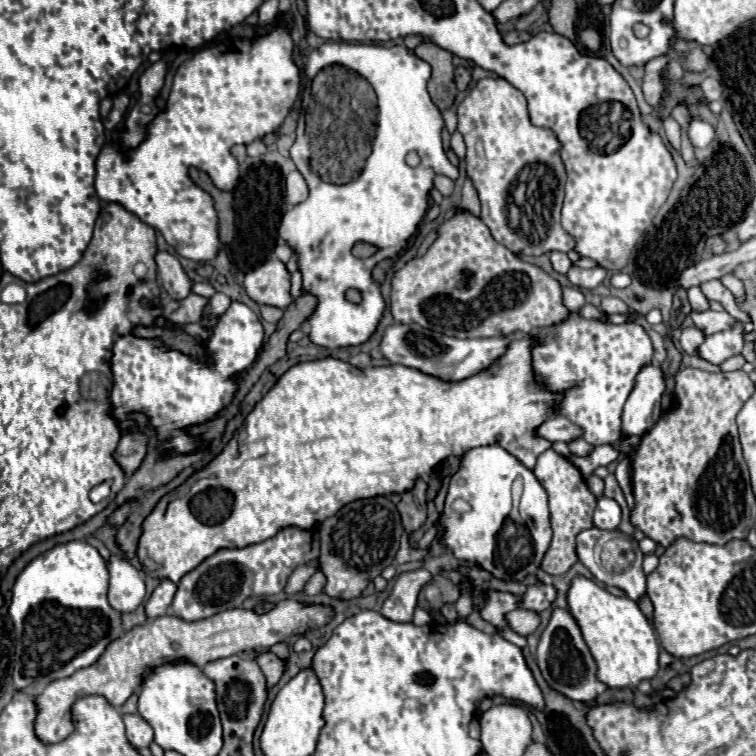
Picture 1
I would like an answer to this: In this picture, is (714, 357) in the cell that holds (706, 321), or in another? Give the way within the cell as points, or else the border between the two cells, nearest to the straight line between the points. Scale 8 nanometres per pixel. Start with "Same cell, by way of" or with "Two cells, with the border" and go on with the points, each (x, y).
Two cells, with the border (705, 335), (731, 330), (735, 325), (737, 325), (738, 322)

